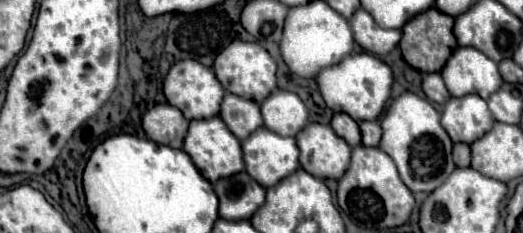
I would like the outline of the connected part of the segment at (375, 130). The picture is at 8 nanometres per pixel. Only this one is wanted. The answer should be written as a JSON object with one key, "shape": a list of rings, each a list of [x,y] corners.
{"shape":[[[361,122],[361,134],[363,134],[363,140],[361,144],[363,146],[379,146],[379,140],[381,140],[381,126],[379,122]]]}

